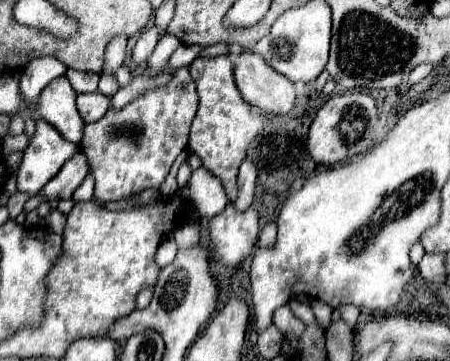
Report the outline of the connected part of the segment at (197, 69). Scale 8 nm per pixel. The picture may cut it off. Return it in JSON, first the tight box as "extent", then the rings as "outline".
{"extent":[188,56,268,202],"outline":[[[216,56],[216,58],[196,58],[190,64],[190,76],[196,82],[198,88],[198,112],[192,120],[188,139],[188,150],[199,156],[202,164],[224,182],[228,200],[234,202],[238,188],[236,188],[236,178],[238,178],[238,168],[242,160],[246,158],[248,146],[252,140],[262,132],[266,126],[268,118],[252,110],[240,96],[236,84],[234,84],[234,74],[232,74],[232,58],[230,56]]]}

